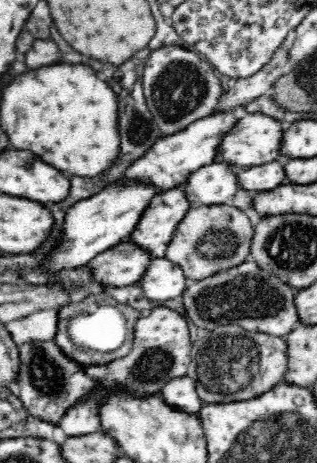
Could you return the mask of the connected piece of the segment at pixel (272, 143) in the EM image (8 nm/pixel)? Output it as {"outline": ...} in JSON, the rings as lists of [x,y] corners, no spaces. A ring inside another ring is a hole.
{"outline":[[[247,113],[227,132],[217,150],[217,162],[240,168],[261,166],[280,159],[284,129],[275,119],[259,113]]]}

